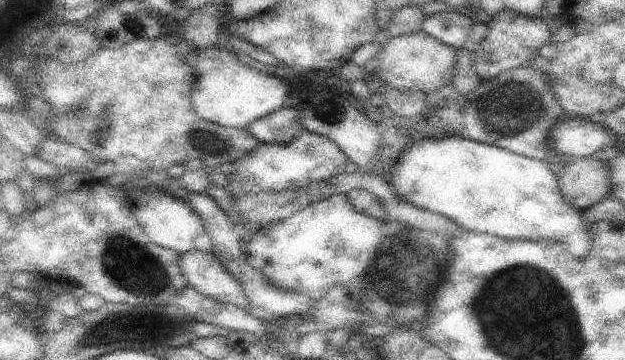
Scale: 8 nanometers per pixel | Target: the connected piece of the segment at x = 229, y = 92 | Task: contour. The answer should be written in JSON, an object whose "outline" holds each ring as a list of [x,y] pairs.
{"outline":[[[217,45],[198,50],[194,72],[196,76],[190,101],[195,112],[203,120],[224,127],[246,129],[256,120],[283,107],[290,91],[286,81],[277,75],[263,73],[243,63],[235,53],[221,50]]]}

